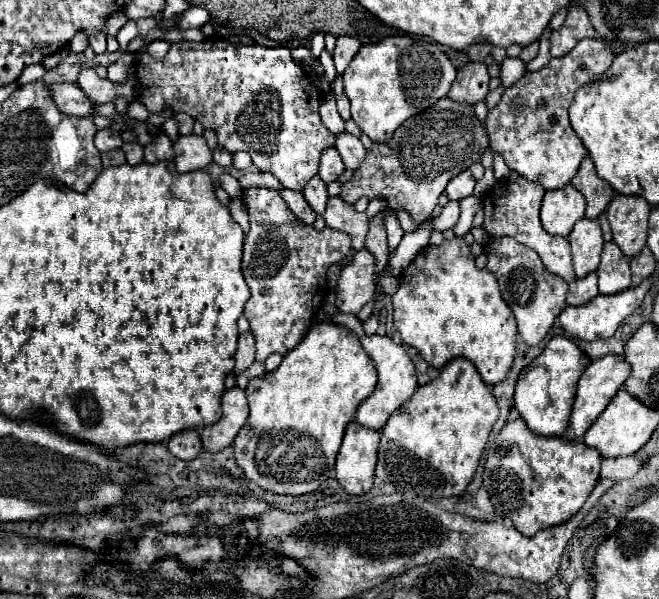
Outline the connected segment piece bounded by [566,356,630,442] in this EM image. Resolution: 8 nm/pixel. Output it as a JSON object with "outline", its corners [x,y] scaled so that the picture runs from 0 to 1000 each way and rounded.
{"outline":[[[917,594],[907,601],[898,601],[889,618],[880,628],[877,638],[877,654],[871,661],[871,674],[868,674],[868,688],[865,688],[865,708],[862,708],[862,721],[859,731],[865,735],[883,735],[889,715],[895,715],[895,708],[910,694],[910,688],[923,678],[923,671],[929,668],[929,661],[941,651],[941,644],[947,641],[947,634],[953,631],[953,608],[947,604],[947,598],[941,594]]]}

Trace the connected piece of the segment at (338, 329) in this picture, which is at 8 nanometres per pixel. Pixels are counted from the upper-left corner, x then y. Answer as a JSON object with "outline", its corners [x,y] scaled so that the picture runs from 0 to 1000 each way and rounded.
{"outline":[[[504,534],[476,541],[473,554],[467,554],[467,561],[461,561],[461,568],[428,598],[428,608],[419,618],[376,638],[373,661],[379,671],[379,694],[355,735],[355,765],[361,778],[382,805],[416,825],[458,828],[476,821],[489,805],[507,795],[507,768],[519,741],[522,718],[528,705],[534,705],[543,674],[564,658],[568,644],[571,614],[546,578],[540,558]]]}

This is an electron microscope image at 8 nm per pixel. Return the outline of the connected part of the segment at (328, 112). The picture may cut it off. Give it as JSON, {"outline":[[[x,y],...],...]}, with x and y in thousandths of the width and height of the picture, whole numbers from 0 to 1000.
{"outline":[[[498,154],[498,157],[489,160],[486,197],[489,197],[489,207],[492,207],[504,224],[516,224],[516,220],[522,220],[522,200],[519,200],[516,190],[513,190],[507,154]]]}

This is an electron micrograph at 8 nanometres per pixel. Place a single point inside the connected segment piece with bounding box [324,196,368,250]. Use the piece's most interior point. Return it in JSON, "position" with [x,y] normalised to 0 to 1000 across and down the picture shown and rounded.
{"position":[516,359]}

